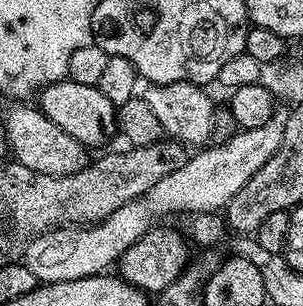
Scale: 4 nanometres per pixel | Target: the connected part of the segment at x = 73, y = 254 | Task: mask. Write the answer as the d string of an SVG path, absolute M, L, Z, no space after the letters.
M277 112L261 128L239 130L228 142L211 144L198 152L192 153L187 163L177 172L169 172L151 191L141 198L126 202L117 212L94 226L60 226L46 234L37 236L27 245L21 262L33 272L39 284L81 280L94 274L110 271L119 261L119 257L141 236L156 225L155 217L163 218L166 214L187 213L187 216L222 211L228 200L237 196L241 188L262 168L281 148L287 114Z

